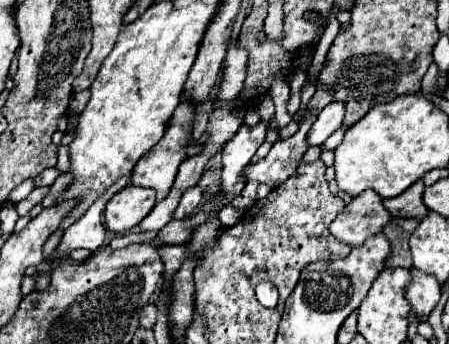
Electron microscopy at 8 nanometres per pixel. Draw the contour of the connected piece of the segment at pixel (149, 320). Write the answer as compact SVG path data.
M148 302L148 304L142 308L142 312L140 312L140 326L142 326L142 328L152 328L152 326L156 324L156 312L158 312L156 304L154 304L154 302Z

